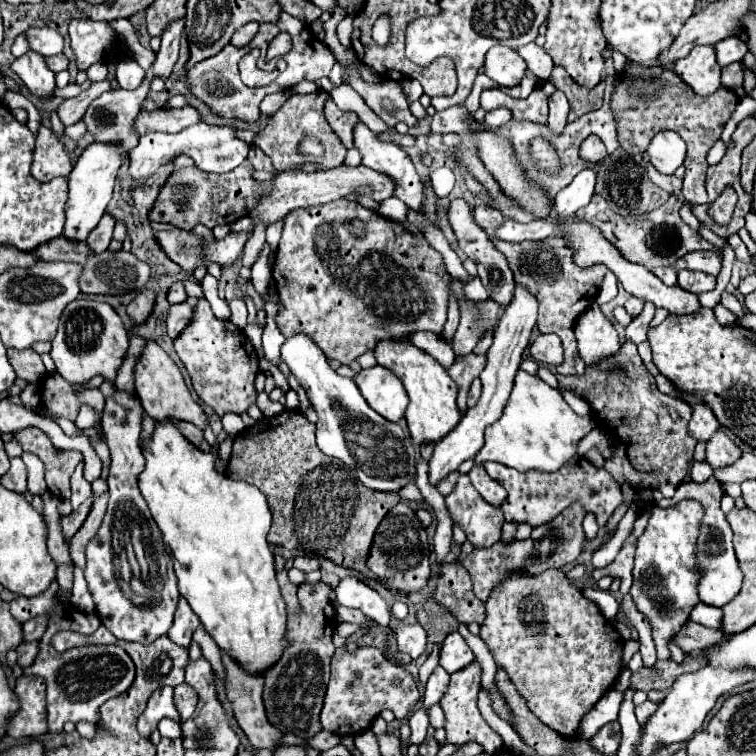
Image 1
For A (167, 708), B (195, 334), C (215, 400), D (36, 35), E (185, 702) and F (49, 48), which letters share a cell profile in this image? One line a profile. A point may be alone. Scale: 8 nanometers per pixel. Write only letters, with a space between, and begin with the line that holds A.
A
B C
D F
E

